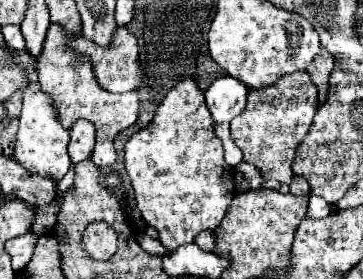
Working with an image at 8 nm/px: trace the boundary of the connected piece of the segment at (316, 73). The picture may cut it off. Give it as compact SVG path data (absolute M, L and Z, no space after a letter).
M324 48L318 52L318 56L306 68L306 72L312 76L312 82L318 86L320 104L328 98L328 76L330 76L332 70L334 70L334 58Z

